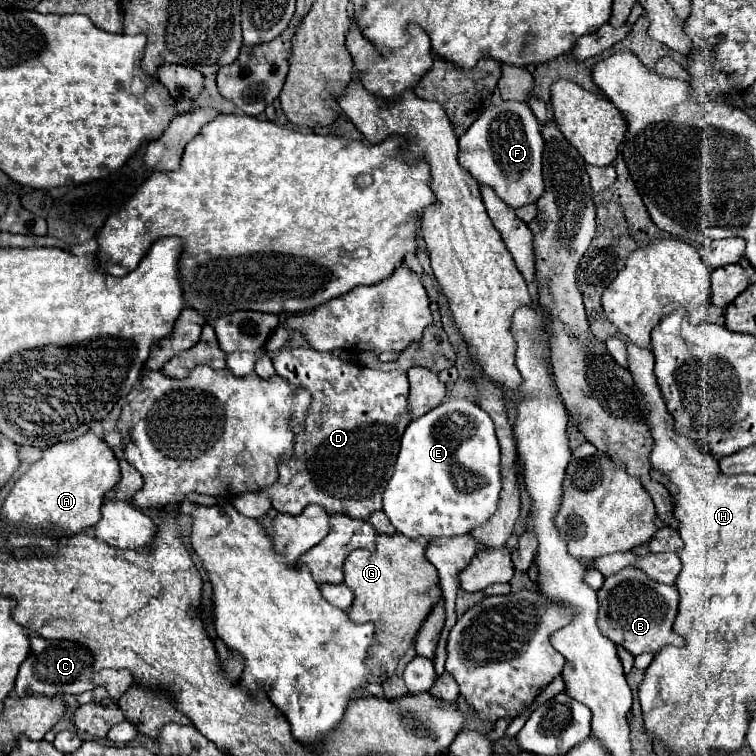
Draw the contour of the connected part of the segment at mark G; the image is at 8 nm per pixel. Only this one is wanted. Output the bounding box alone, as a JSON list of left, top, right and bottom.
[344,533,442,683]

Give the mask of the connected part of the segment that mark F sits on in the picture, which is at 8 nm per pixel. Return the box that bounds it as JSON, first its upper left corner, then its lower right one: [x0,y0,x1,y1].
[458,101,544,209]

